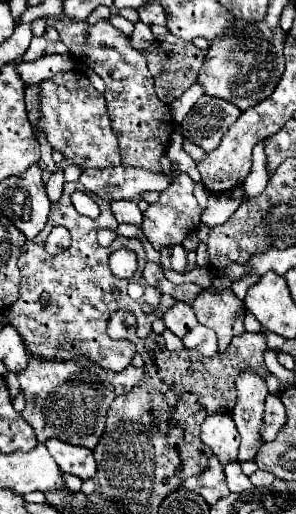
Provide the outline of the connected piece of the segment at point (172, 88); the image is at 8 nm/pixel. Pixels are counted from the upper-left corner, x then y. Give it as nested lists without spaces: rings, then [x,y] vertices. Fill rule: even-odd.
[[[142,21],[136,23],[134,33],[130,35],[132,39],[132,47],[138,51],[146,51],[146,59],[148,59],[148,67],[150,73],[154,75],[154,85],[156,85],[156,95],[158,99],[162,99],[164,103],[172,103],[174,99],[178,99],[196,79],[198,79],[198,71],[204,65],[204,53],[190,41],[182,41],[172,33],[166,35],[154,35],[150,31],[150,27]]]

